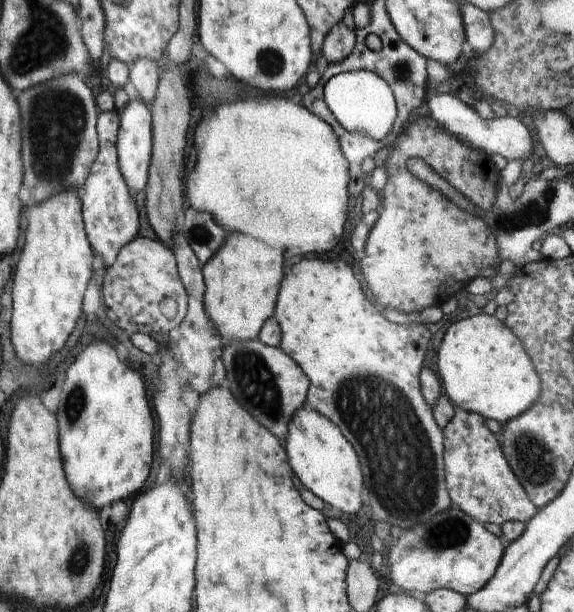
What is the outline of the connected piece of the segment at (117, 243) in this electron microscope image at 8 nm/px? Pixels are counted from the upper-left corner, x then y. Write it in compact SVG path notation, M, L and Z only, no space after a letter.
M120 111L99 113L97 135L99 135L99 155L90 165L90 174L82 187L79 197L82 203L84 227L93 251L103 260L104 266L110 268L120 251L137 237L139 217L135 199L131 197L127 183L120 171L119 152L116 148L120 126Z

